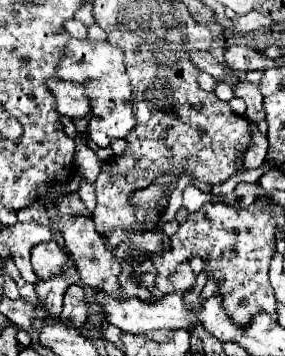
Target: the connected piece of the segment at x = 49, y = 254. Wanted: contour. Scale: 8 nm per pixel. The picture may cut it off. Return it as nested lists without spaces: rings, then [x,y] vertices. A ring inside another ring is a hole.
[[[55,240],[37,244],[37,246],[33,248],[31,264],[33,264],[35,274],[37,274],[41,280],[49,280],[49,278],[57,276],[57,274],[61,272],[61,268],[63,268],[65,262],[67,262],[67,254],[57,246]]]

